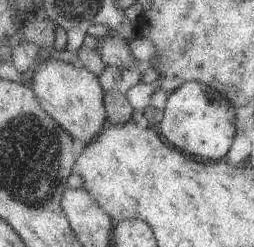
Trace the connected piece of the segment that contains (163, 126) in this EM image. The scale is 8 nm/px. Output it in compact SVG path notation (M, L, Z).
M186 81L167 95L159 131L166 137L166 141L188 156L222 160L236 137L235 109L228 99L206 83Z

